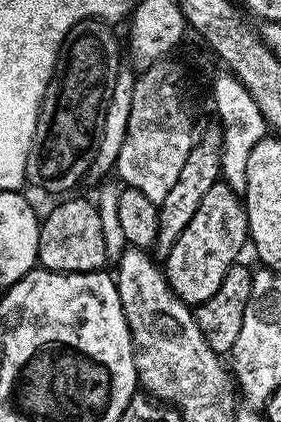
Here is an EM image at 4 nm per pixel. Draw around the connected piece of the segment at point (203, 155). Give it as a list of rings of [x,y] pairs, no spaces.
[[[213,124],[213,126],[206,128],[202,138],[200,135],[194,141],[191,152],[187,156],[187,164],[183,164],[183,168],[179,171],[179,180],[175,180],[171,192],[167,192],[167,196],[159,203],[157,208],[159,230],[157,239],[152,244],[152,249],[157,250],[158,255],[156,254],[156,257],[158,259],[168,258],[171,248],[175,244],[175,240],[179,240],[183,228],[187,228],[187,224],[191,224],[191,216],[195,216],[195,208],[199,208],[199,200],[203,200],[203,192],[208,192],[214,182],[222,177],[220,164],[221,133],[220,125]]]

